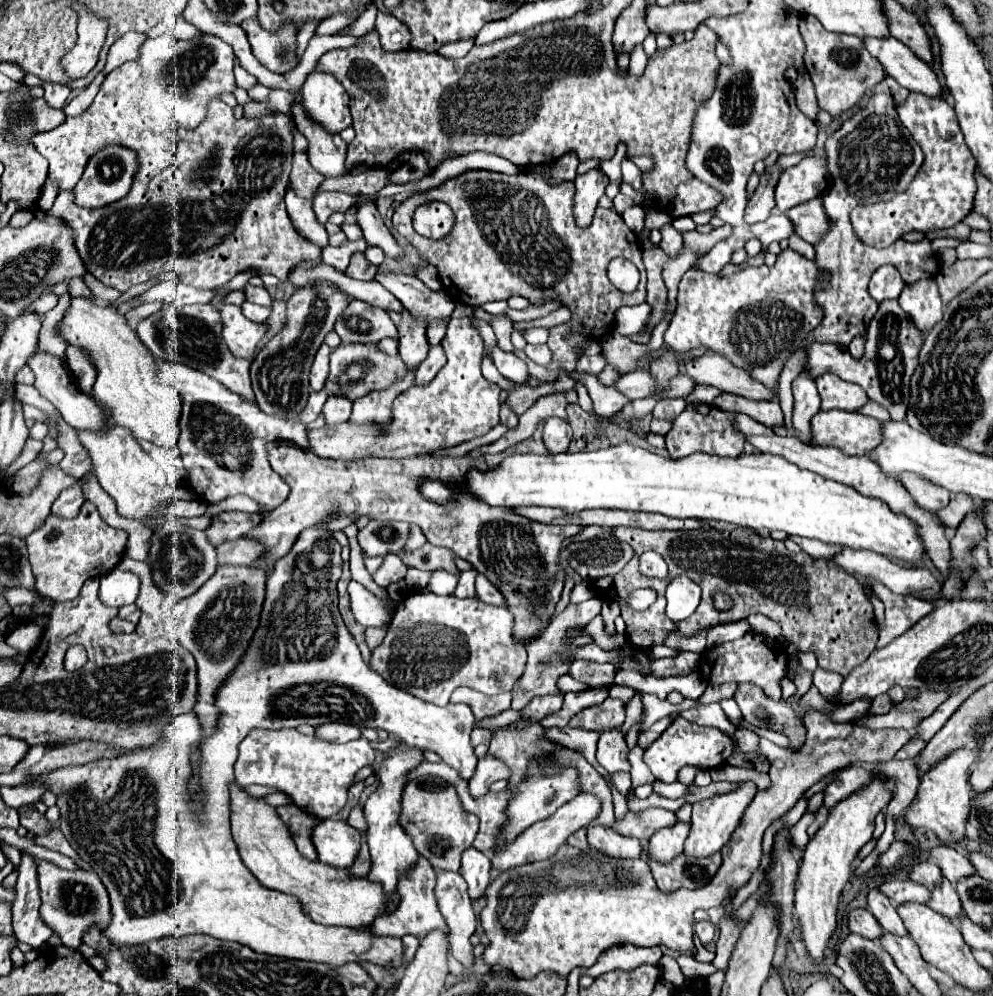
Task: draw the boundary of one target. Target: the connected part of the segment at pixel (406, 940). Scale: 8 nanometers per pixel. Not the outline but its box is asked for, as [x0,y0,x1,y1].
[401,936,419,966]

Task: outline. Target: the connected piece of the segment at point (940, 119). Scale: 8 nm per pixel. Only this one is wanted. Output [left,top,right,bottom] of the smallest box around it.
[851,92,977,248]

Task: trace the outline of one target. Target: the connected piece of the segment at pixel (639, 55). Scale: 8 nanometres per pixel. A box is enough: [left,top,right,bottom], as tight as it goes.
[629,46,647,74]

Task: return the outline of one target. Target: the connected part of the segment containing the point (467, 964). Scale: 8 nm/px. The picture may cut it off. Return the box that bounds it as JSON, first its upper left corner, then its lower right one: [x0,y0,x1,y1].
[435,870,477,970]

